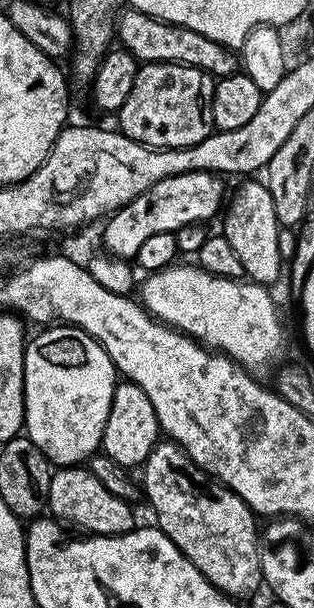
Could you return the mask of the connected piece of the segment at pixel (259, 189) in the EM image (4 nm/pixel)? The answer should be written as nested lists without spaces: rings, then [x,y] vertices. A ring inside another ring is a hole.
[[[248,179],[234,193],[232,199],[226,205],[228,215],[224,221],[222,235],[234,247],[238,259],[242,262],[245,274],[251,277],[255,284],[265,287],[271,286],[280,275],[284,262],[278,252],[278,235],[280,226],[277,223],[277,216],[274,212],[274,201],[270,196],[267,184],[258,179]],[[282,268],[282,269],[281,269]],[[281,269],[281,273],[280,273]]]

